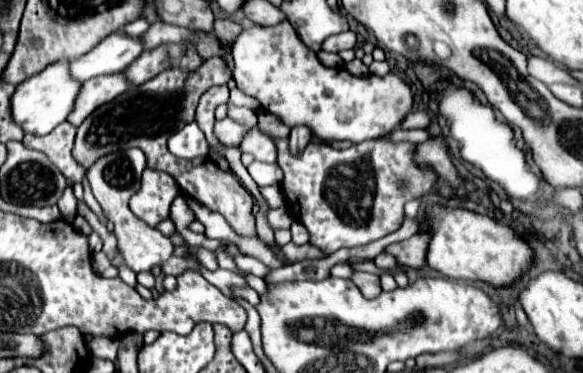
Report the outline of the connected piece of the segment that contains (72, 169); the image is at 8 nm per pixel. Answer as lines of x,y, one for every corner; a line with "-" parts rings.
62,122
50,134
46,134
46,136
26,134
22,142
28,148
44,152
54,162
54,166
60,168
60,172
64,176
68,176
72,182
82,182
86,172
70,154
72,144
74,144
74,136
76,136
76,128
72,124
68,124
68,122

